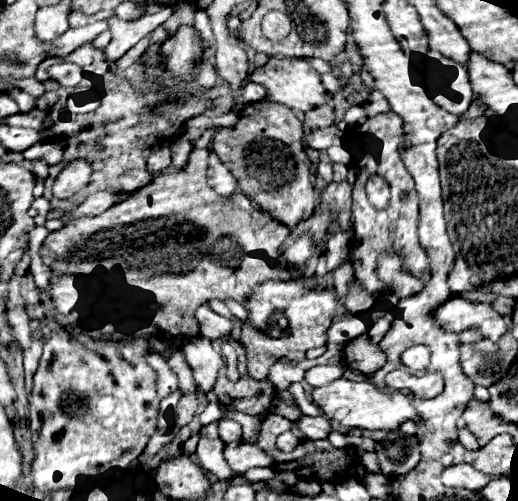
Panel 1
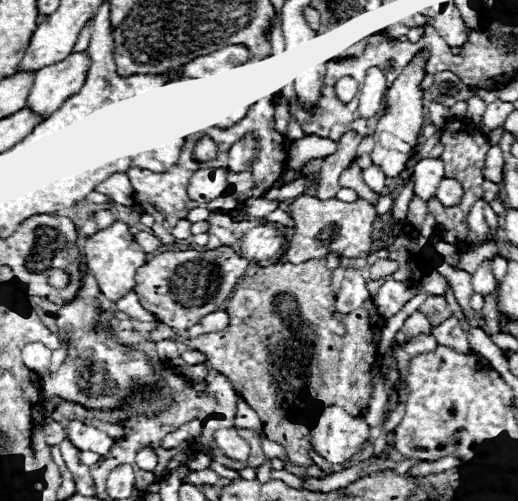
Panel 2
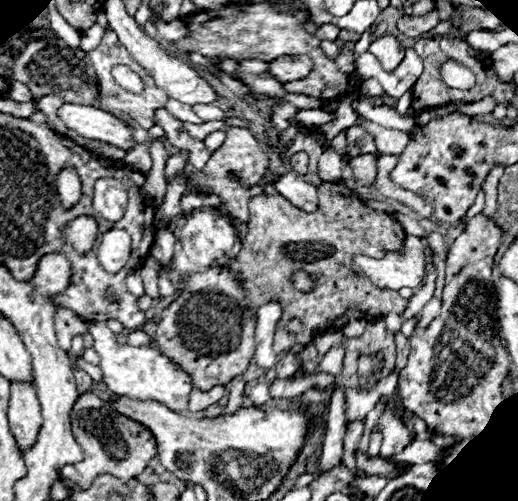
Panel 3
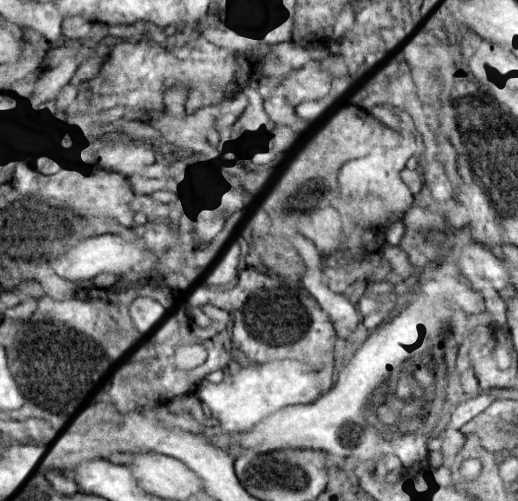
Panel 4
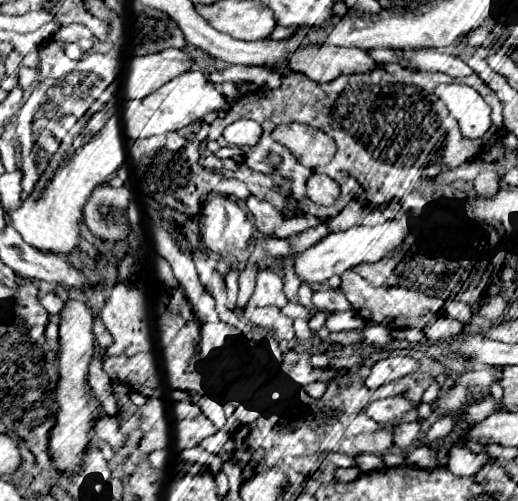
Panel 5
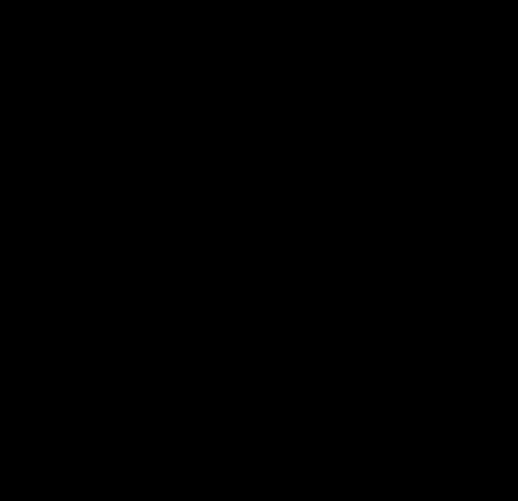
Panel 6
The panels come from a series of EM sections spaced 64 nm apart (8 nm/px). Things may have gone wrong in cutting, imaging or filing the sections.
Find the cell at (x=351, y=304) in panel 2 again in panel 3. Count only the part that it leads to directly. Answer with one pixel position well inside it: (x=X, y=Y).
(x=301, y=195)

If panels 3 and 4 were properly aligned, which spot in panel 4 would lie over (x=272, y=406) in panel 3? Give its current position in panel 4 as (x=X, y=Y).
(x=379, y=332)

